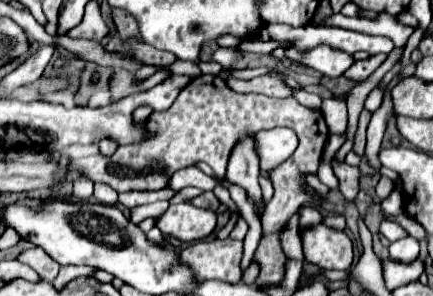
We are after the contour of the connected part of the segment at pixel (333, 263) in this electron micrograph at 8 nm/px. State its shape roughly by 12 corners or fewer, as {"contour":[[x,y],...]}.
{"contour":[[326,225],[300,231],[304,261],[322,271],[350,269],[344,231]]}

